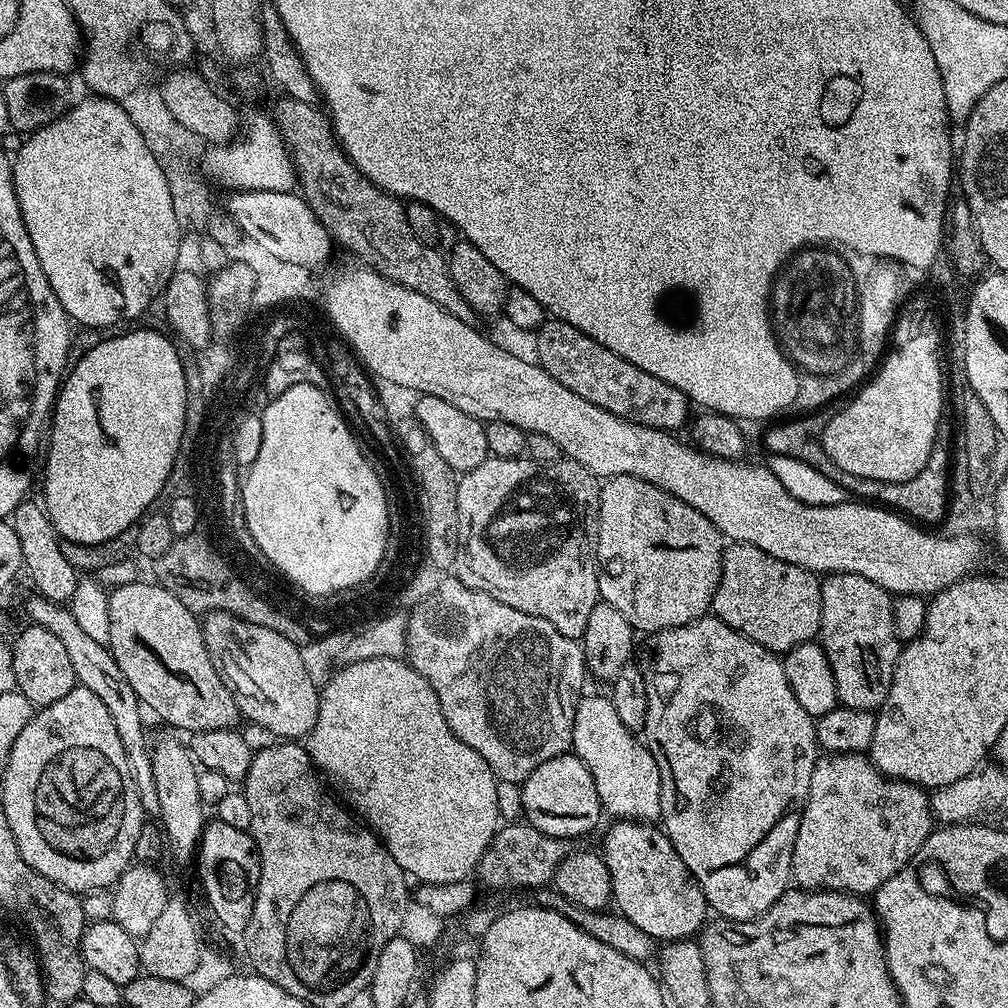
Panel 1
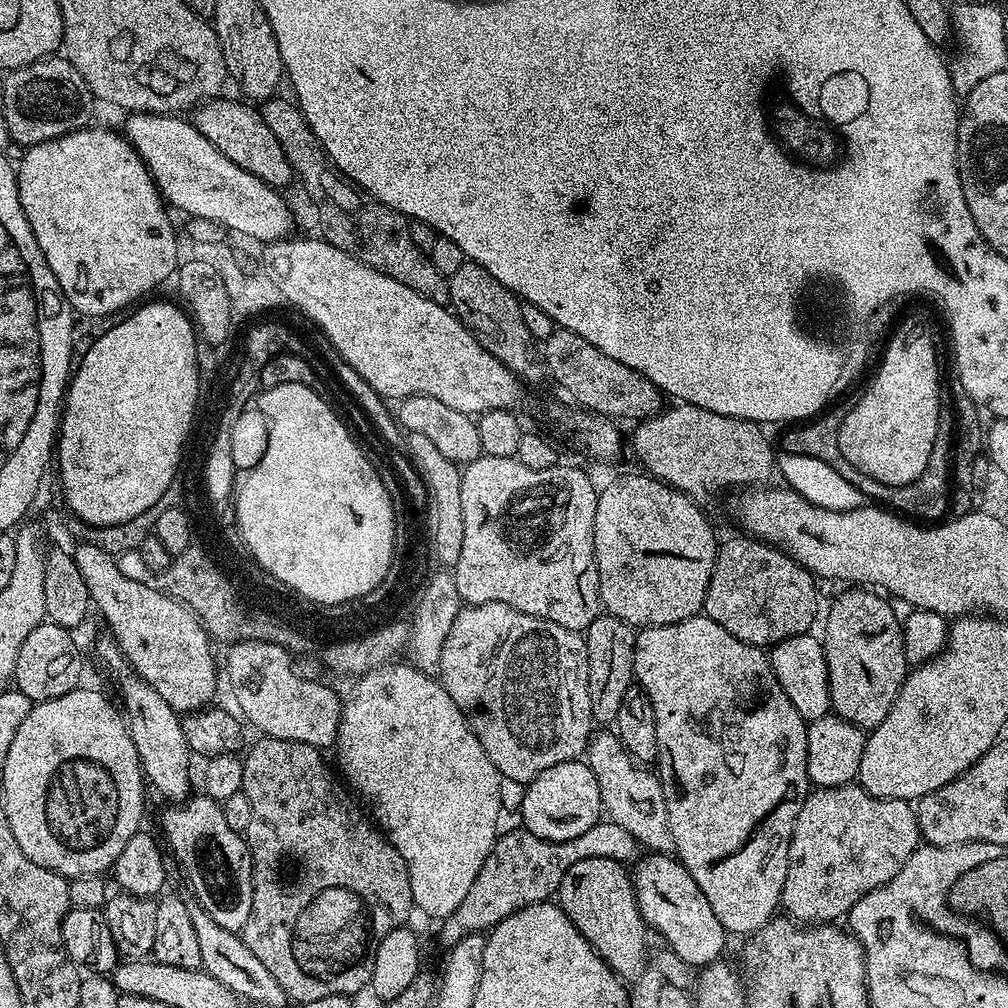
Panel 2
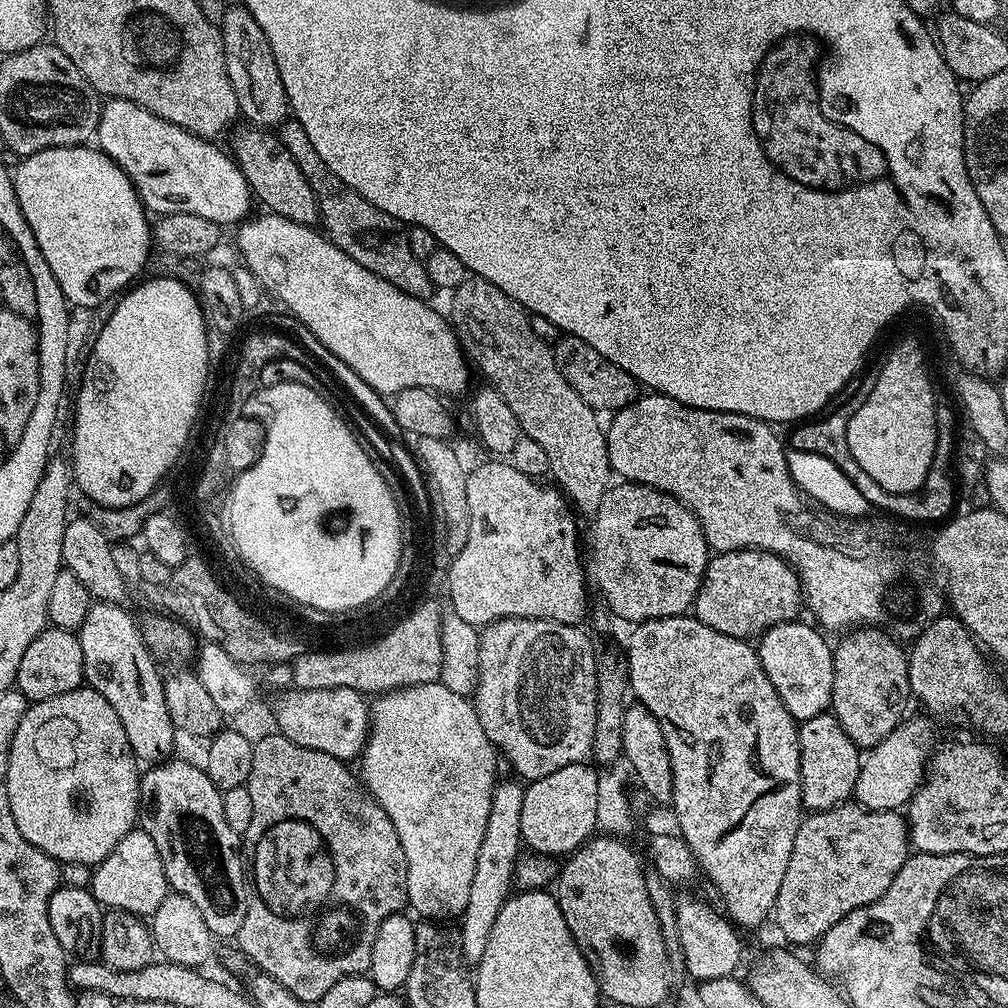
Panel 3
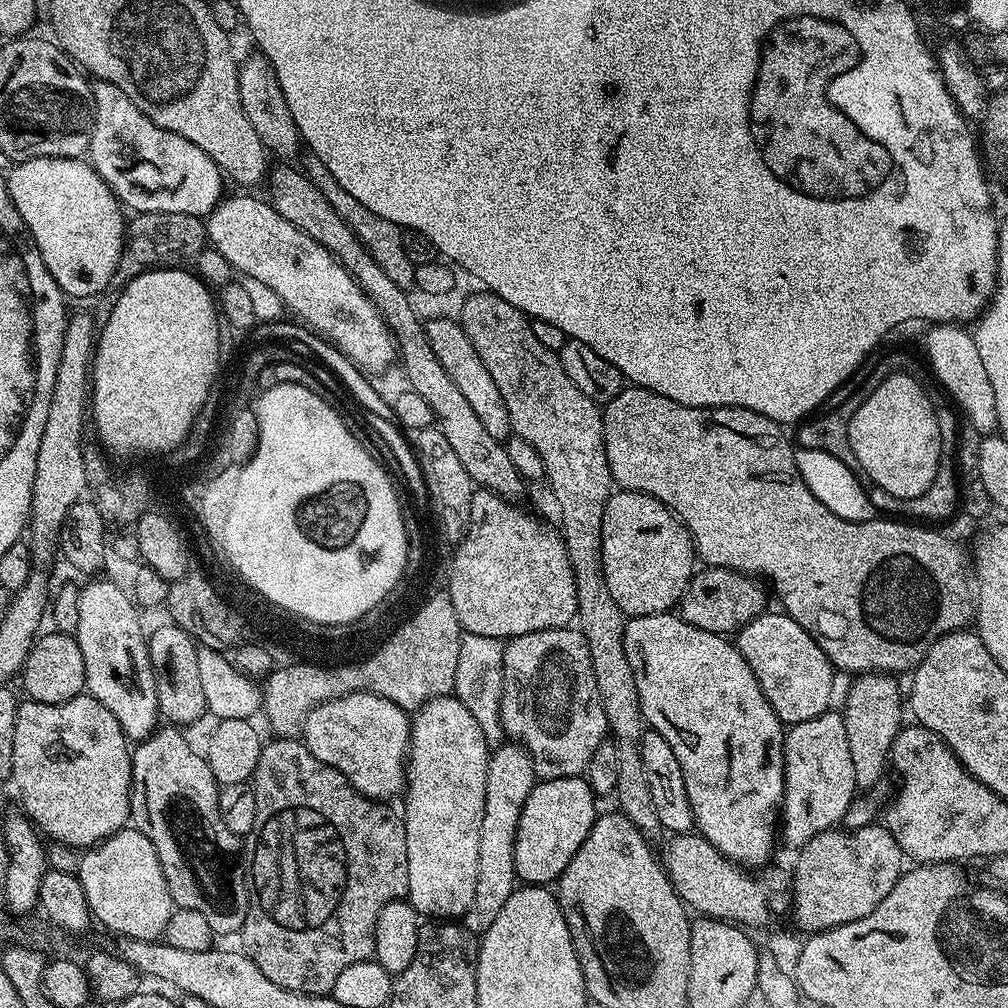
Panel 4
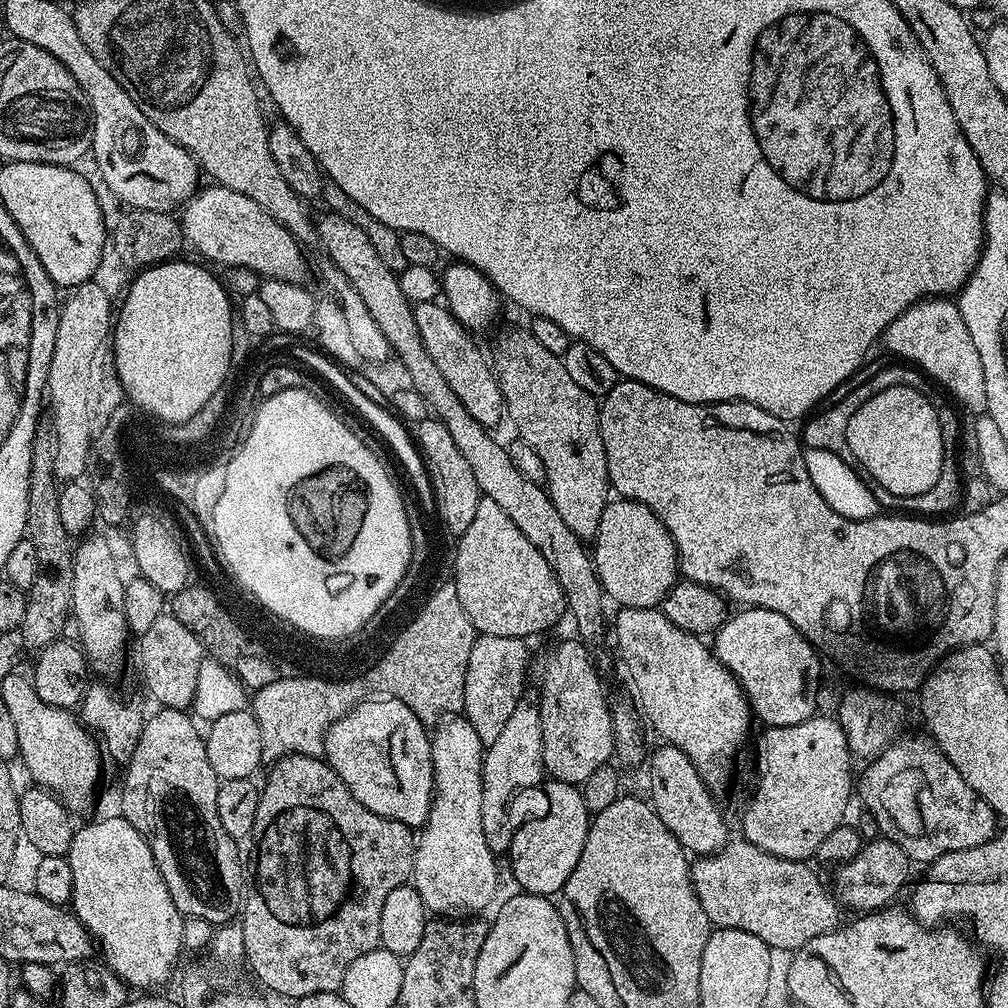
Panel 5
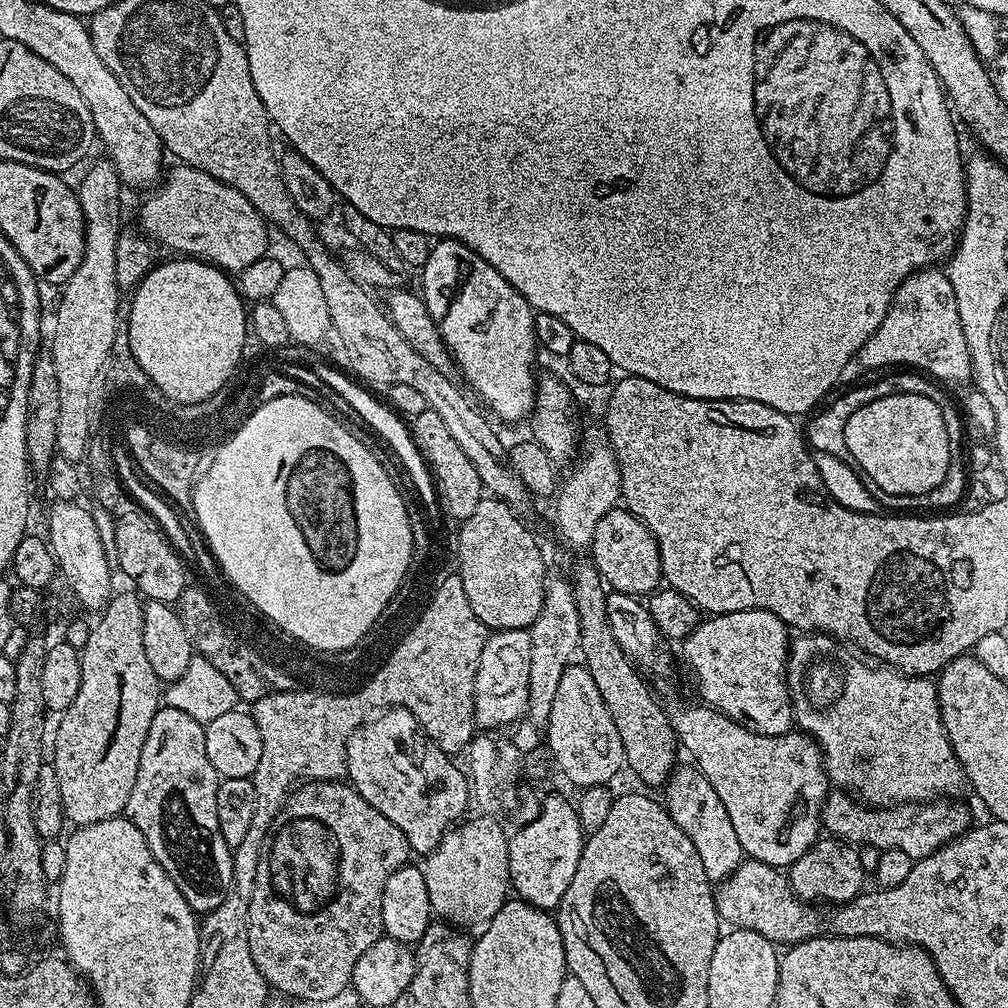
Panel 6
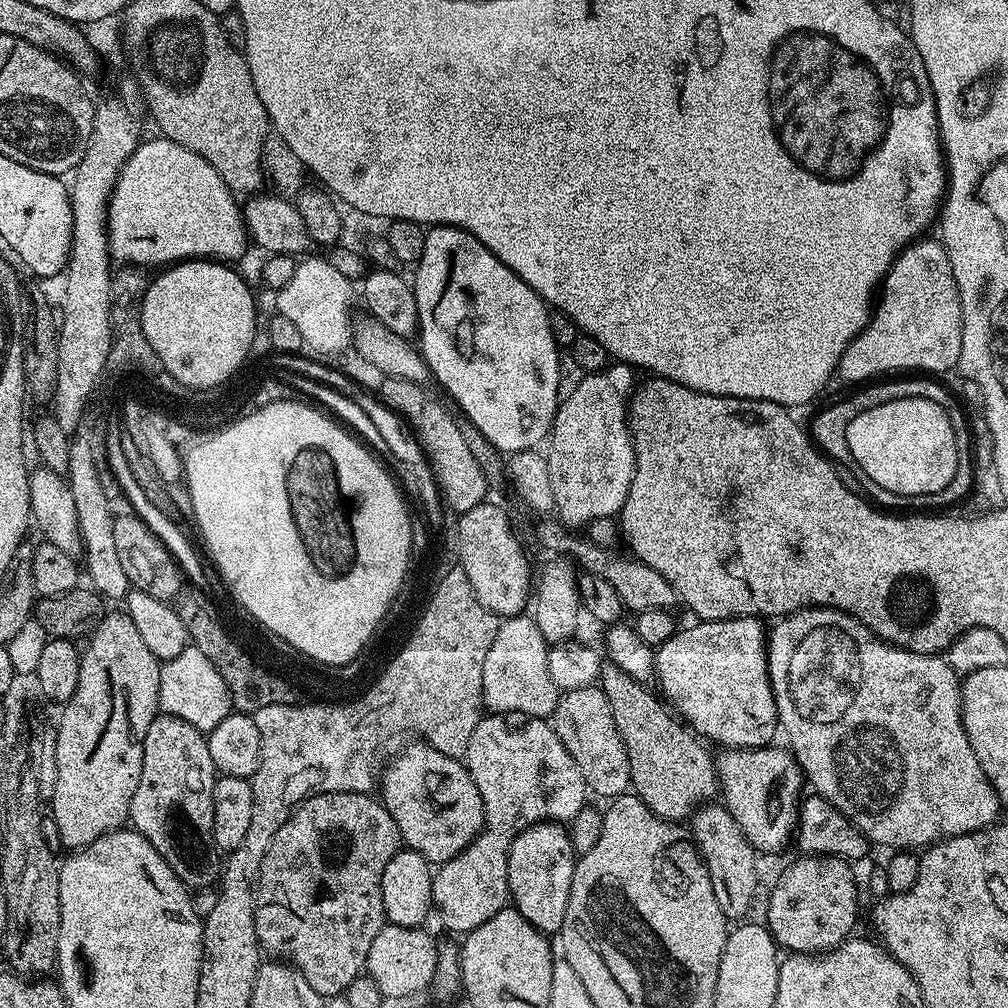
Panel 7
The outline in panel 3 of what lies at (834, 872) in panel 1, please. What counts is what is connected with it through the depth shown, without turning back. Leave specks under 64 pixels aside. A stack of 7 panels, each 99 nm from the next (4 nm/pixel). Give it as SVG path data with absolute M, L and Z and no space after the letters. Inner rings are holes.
M845 802L824 812L805 815L794 838L794 850L786 865L786 874L782 878L774 909L774 921L780 927L781 934L789 940L787 943L792 946L815 945L826 934L826 930L842 922L846 914L882 898L882 894L890 890L890 882L894 882L909 855L908 821L899 811L871 812L855 802Z

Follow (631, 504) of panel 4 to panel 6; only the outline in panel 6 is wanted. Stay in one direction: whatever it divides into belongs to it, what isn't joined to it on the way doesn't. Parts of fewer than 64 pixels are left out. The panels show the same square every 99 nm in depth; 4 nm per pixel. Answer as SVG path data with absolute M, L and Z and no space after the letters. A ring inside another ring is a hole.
M615 506L603 514L594 529L591 552L591 563L599 570L601 580L613 592L644 598L661 587L658 542L652 531L627 508Z

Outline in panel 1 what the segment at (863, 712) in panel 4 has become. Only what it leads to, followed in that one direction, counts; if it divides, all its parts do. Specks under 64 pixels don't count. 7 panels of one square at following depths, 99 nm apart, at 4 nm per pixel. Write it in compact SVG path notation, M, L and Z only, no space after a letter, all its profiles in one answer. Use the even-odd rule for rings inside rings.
M833 572L820 581L822 622L818 642L834 674L837 701L845 708L875 711L889 692L902 642L897 638L894 600L862 574Z

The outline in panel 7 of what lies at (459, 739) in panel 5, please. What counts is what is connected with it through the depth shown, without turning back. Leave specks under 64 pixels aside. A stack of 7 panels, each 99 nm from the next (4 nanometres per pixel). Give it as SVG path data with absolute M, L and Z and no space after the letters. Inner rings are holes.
M496 836L476 837L463 852L435 869L432 877L432 903L452 932L473 932L482 922L494 918L509 903L508 853Z

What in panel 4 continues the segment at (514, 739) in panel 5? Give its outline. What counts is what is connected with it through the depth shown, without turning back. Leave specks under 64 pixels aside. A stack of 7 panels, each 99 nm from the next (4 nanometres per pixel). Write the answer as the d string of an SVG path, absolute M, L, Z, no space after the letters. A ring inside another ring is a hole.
M505 742L488 759L486 776L486 806L483 807L482 825L479 826L478 879L475 882L474 902L462 917L465 928L482 936L498 918L518 882L514 862L514 842L517 840L517 822L521 820L526 798L536 783L532 759L523 747Z

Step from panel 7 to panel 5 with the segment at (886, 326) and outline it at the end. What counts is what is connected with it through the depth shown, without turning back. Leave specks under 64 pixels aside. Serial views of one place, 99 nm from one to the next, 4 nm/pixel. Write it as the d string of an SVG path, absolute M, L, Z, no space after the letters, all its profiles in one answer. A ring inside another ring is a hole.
M929 298L912 304L885 330L882 337L896 356L913 360L924 372L929 372L954 399L961 409L969 408L972 414L980 414L988 407L986 402L986 374L982 374L982 358L974 347L974 338L962 322L960 305L952 298Z

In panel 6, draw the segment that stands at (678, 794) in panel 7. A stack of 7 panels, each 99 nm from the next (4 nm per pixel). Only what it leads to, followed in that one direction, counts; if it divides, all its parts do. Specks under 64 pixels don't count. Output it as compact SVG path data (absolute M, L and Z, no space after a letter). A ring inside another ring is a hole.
M595 566L587 567L576 568L570 572L574 603L578 608L581 627L578 656L584 668L590 670L590 678L594 678L598 694L602 694L602 702L606 702L610 718L614 718L614 726L618 726L618 738L622 738L627 767L632 767L633 774L642 783L659 789L668 783L668 775L677 767L678 741L664 712L663 703L652 697L651 690L644 685L645 677L640 669L628 659L622 646L618 646L614 634L610 634L610 622L606 619L606 585Z

